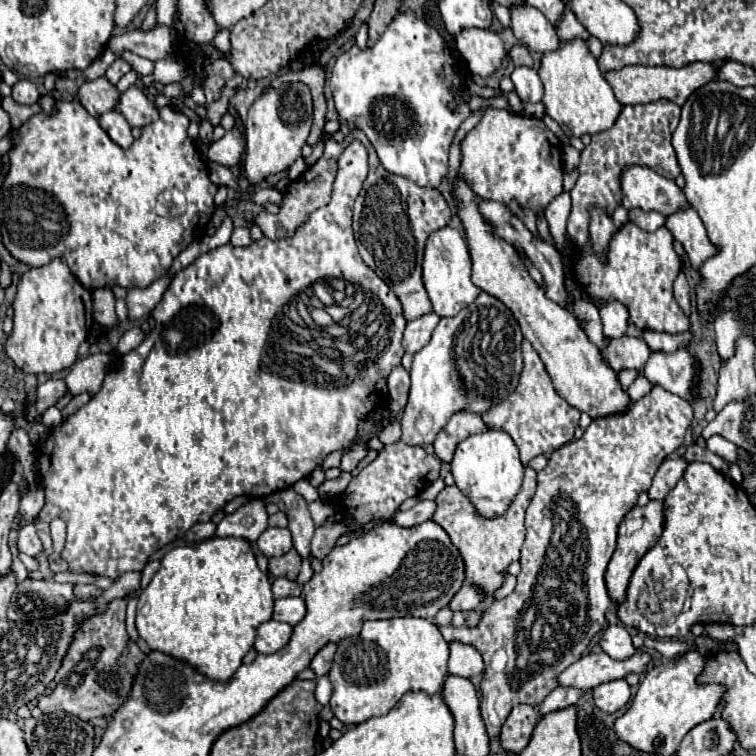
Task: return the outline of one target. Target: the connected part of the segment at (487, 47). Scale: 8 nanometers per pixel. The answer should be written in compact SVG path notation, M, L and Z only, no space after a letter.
M466 29L454 41L472 75L492 75L506 57L502 39L490 29Z

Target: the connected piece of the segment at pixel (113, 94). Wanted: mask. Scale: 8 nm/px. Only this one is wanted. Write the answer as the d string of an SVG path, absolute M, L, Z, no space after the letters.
M98 77L94 81L86 81L78 91L78 101L94 117L114 109L118 97L120 97L118 89L106 77Z

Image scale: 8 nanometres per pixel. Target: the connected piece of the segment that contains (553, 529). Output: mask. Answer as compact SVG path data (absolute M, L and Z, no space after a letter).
M652 387L652 391L648 395L644 395L642 399L638 401L630 401L630 405L626 407L626 411L622 413L614 413L614 415L606 415L606 417L596 417L590 427L584 431L584 435L580 439L574 439L566 445L562 445L560 449L556 449L552 453L552 457L548 459L548 465L546 469L542 469L538 473L538 489L536 489L536 495L532 497L528 509L526 509L526 541L524 541L524 547L522 547L522 557L520 557L520 565L522 565L522 571L518 573L518 585L516 589L506 597L506 599L500 599L500 601L492 601L488 603L484 609L482 609L482 621L476 629L468 629L468 627L454 627L454 625L446 625L446 627L440 627L442 631L442 637L446 641L470 641L472 645L478 647L478 651L482 653L484 657L484 679L480 683L480 689L482 689L482 701L480 701L480 713L482 713L482 721L486 725L486 731L490 735L490 739L498 737L500 735L500 729L508 717L508 713L512 711L512 707L516 705L532 705L532 707L540 707L540 703L544 701L544 697L548 697L548 693L552 693L552 689L558 687L558 681L556 677L572 663L576 663L582 653L586 651L590 639L602 629L604 625L604 615L606 615L606 609L612 605L612 599L608 595L608 589L606 589L606 581L604 581L604 575L606 575L606 567L608 567L608 561L612 559L612 553L616 549L616 533L618 533L618 525L622 521L622 517L636 505L636 499L638 499L638 493L640 491L648 491L650 489L650 483L652 483L652 477L656 475L656 469L660 467L660 463L670 455L674 453L682 441L684 441L684 433L686 429L690 427L692 423L692 407L686 399L674 395L674 393L668 393L666 389L662 387Z

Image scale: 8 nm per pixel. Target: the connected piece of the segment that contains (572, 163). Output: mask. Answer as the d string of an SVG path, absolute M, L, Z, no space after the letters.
M566 147L564 149L564 169L566 169L566 173L574 171L578 167L578 163L580 163L580 151L574 149L574 147Z

